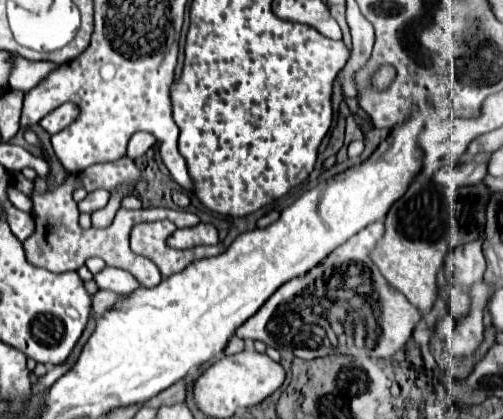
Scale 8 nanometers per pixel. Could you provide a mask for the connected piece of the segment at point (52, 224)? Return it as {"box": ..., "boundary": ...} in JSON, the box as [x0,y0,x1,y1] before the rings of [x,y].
{"box":[24,178,200,288],"boundary":[[[66,178],[64,184],[52,192],[44,192],[44,194],[34,192],[32,194],[32,202],[34,202],[32,216],[36,222],[36,232],[24,242],[28,260],[32,264],[42,266],[52,272],[66,272],[66,270],[78,270],[86,262],[86,258],[98,256],[106,262],[106,266],[114,266],[114,268],[122,268],[122,270],[130,272],[142,286],[148,286],[148,288],[156,286],[162,280],[158,268],[144,256],[136,256],[130,250],[132,228],[140,222],[154,222],[154,220],[163,219],[174,222],[178,228],[190,228],[190,226],[196,226],[200,222],[200,218],[184,209],[149,208],[132,211],[120,207],[112,223],[104,230],[98,230],[98,228],[82,230],[78,224],[78,206],[72,198],[76,182],[78,182],[78,178]]]}

